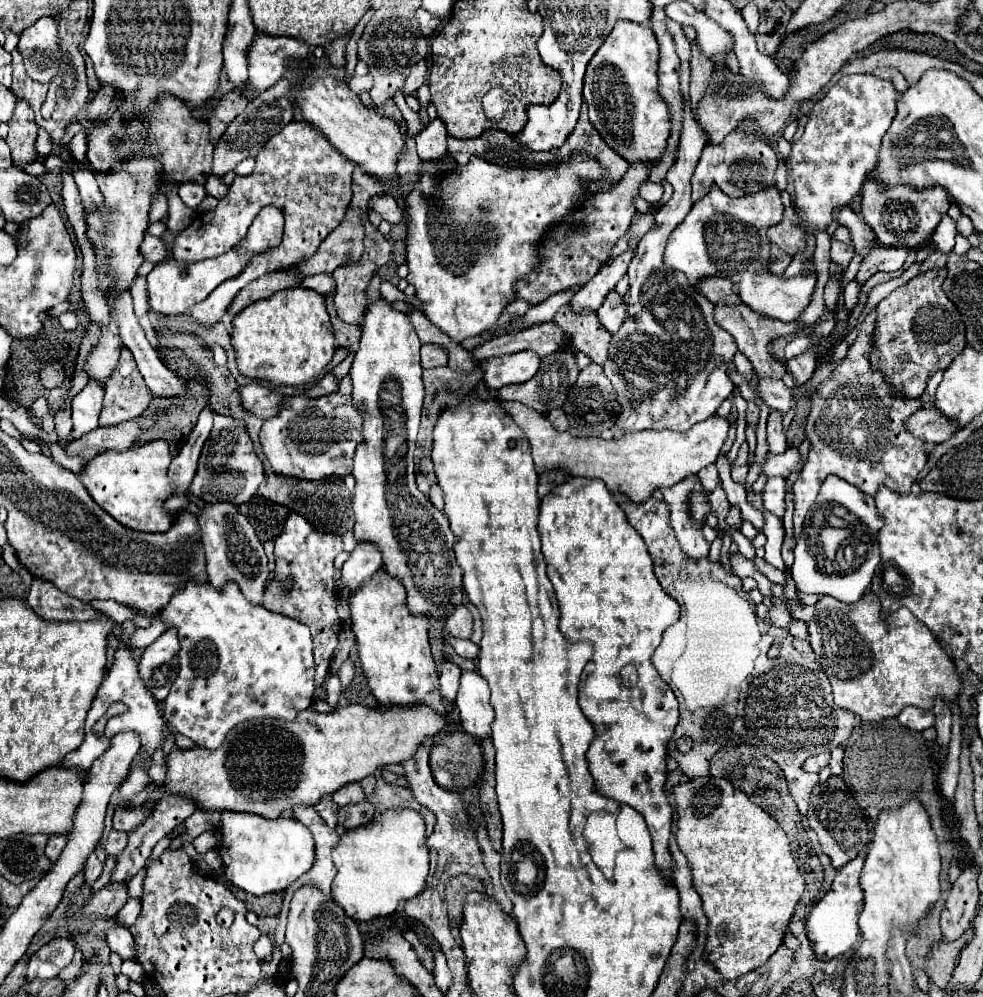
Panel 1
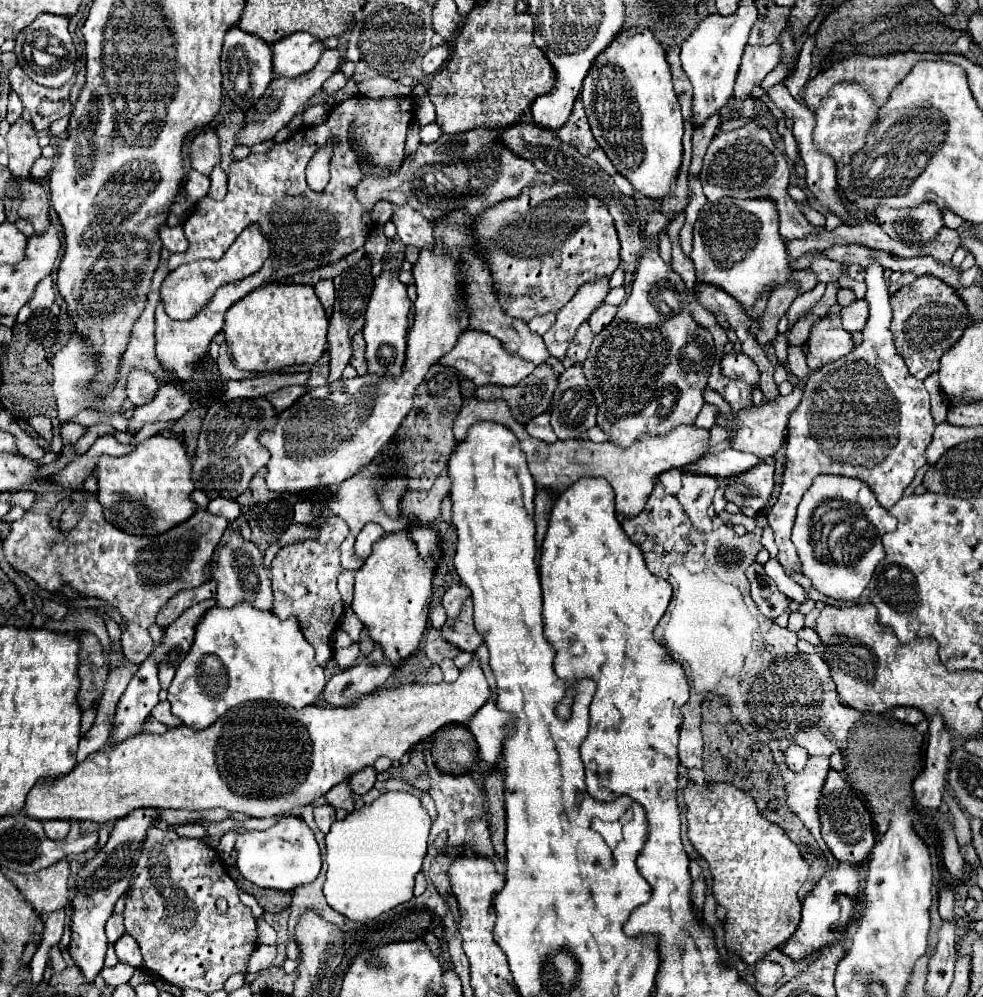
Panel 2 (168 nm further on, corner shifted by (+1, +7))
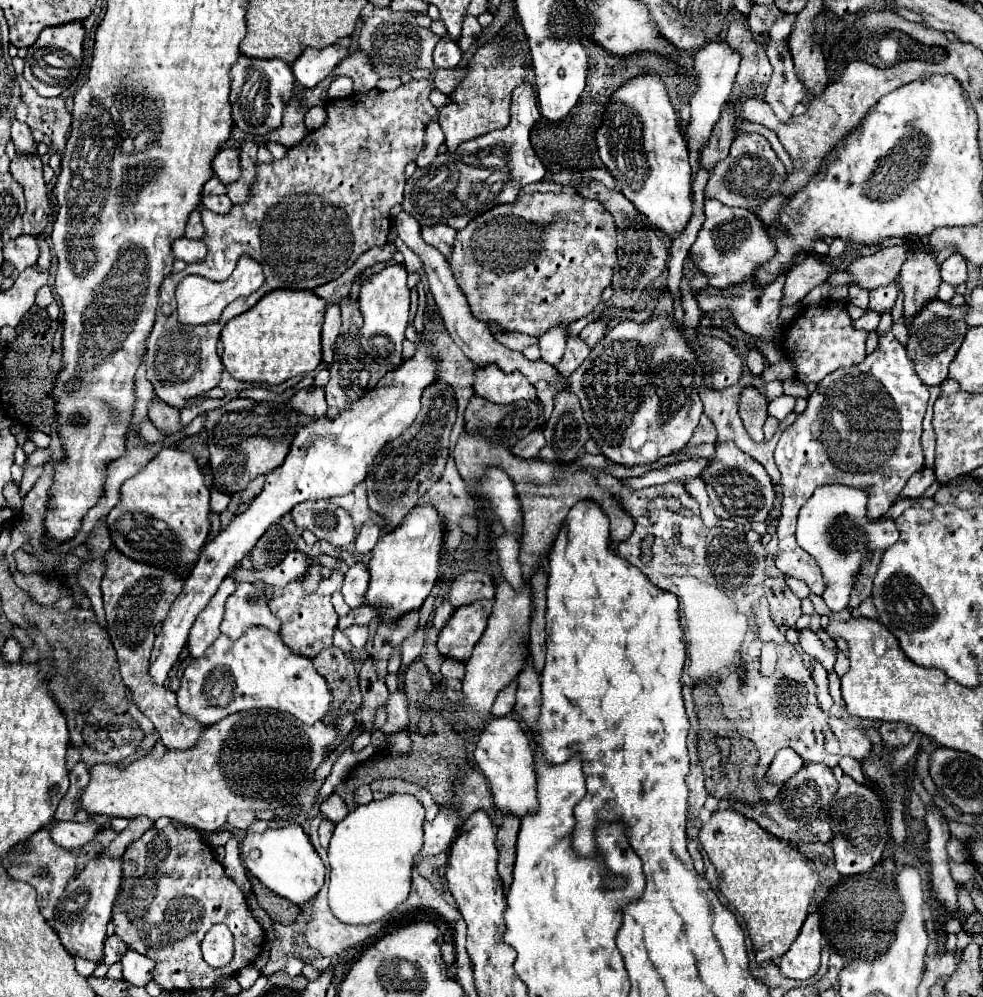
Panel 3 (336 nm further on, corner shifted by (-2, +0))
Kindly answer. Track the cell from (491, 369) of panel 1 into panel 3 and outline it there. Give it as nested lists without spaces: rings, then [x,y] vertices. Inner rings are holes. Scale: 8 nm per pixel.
[[[490,364],[478,368],[474,374],[476,396],[496,404],[512,404],[518,400],[536,400],[536,388],[520,372],[506,374],[498,366]]]

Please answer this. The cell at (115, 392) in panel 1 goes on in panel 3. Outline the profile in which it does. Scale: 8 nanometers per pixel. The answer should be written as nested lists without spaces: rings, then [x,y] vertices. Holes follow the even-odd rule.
[[[154,400],[150,406],[150,420],[152,424],[164,434],[180,434],[184,432],[184,424],[180,422],[180,412],[162,400]]]

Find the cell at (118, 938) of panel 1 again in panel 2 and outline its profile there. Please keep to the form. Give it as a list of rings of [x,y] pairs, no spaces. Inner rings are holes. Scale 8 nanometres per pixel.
[[[127,933],[115,943],[115,953],[117,953],[117,957],[119,957],[121,963],[133,965],[133,967],[141,967],[141,965],[143,965],[139,945],[137,945],[137,941],[135,941],[131,935],[127,935]]]

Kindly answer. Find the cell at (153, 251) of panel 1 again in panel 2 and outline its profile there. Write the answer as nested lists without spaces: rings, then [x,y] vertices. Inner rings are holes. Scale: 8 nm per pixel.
[[[163,225],[163,227],[159,229],[159,237],[161,237],[163,247],[165,247],[169,253],[181,253],[181,251],[185,251],[185,249],[189,247],[181,225],[179,225],[179,227]]]

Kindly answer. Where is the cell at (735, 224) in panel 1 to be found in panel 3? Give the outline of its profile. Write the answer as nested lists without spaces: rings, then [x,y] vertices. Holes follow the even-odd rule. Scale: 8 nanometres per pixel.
[[[706,200],[704,226],[698,232],[696,242],[690,248],[696,268],[704,272],[708,284],[714,288],[728,288],[742,280],[748,280],[754,270],[774,256],[774,240],[768,236],[766,226],[746,208],[730,208],[718,200]]]

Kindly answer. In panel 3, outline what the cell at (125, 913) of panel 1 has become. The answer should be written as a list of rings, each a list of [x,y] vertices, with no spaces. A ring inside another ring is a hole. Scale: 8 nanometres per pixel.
[[[118,936],[106,938],[106,942],[104,942],[104,964],[106,966],[112,966],[112,964],[120,962],[126,950],[128,950],[126,944]]]

